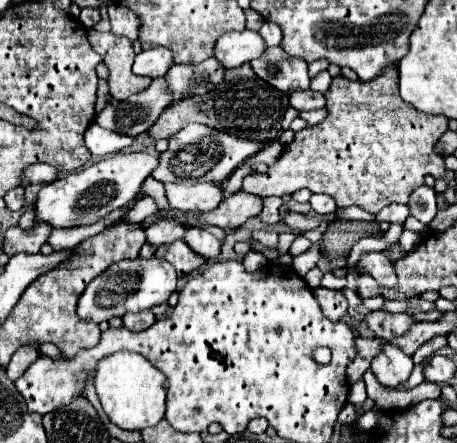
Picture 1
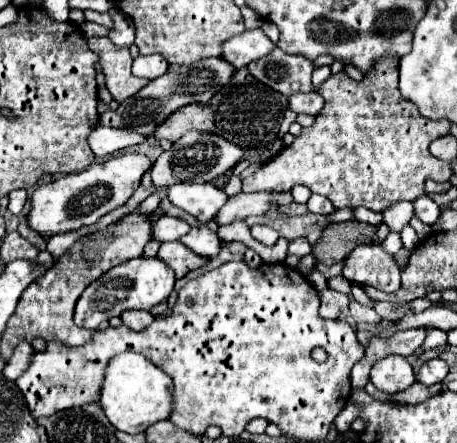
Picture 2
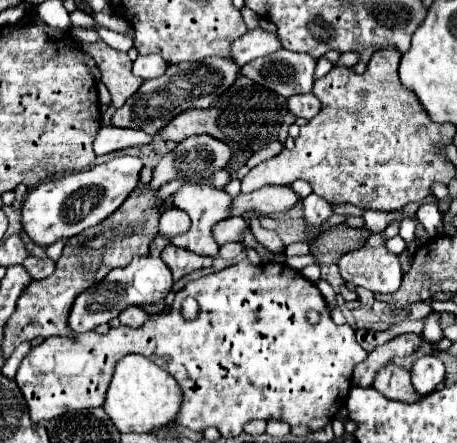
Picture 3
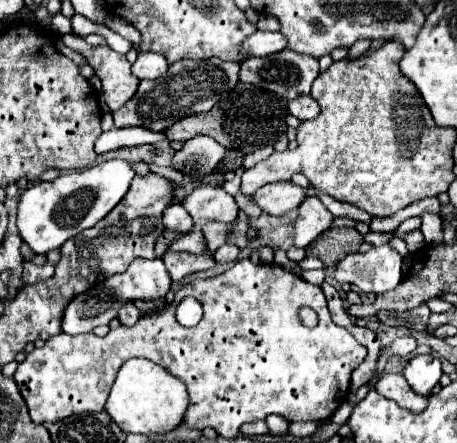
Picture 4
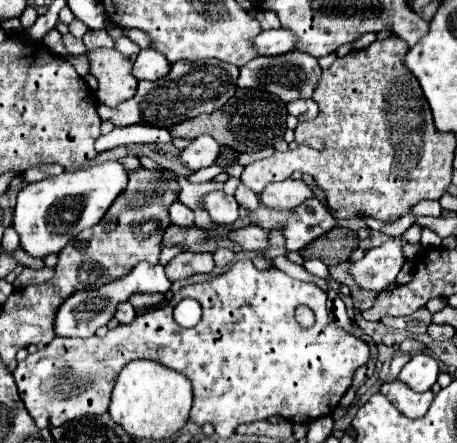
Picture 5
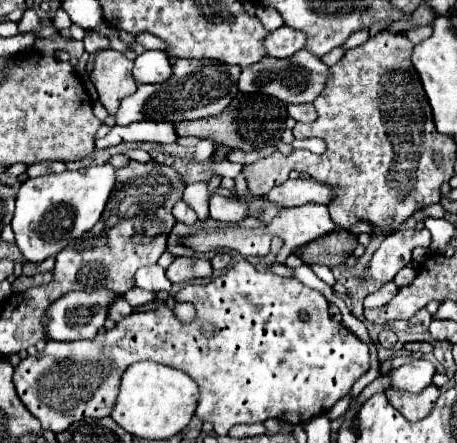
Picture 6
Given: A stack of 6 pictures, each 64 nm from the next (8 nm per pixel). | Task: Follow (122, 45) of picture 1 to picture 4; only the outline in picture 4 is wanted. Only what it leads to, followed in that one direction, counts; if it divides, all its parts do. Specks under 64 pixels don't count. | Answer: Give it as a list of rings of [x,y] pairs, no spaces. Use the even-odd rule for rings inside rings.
[[[76,34],[62,36],[62,42],[68,48],[72,48],[88,58],[90,66],[96,70],[96,76],[102,82],[104,102],[108,104],[108,108],[112,112],[122,108],[130,100],[130,96],[138,90],[140,80],[130,72],[130,62],[126,60],[124,54],[114,52],[106,44],[90,46]]]

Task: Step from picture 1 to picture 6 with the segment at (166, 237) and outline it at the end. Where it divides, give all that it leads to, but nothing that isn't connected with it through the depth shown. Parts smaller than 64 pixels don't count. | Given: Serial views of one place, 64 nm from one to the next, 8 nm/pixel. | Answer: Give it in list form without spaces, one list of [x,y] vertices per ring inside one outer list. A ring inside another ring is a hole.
[[[182,200],[174,204],[174,208],[172,208],[172,214],[174,214],[176,222],[188,224],[188,226],[192,226],[192,224],[198,220],[198,218],[196,218],[196,212],[194,212],[194,210],[192,210],[188,204],[184,204]]]

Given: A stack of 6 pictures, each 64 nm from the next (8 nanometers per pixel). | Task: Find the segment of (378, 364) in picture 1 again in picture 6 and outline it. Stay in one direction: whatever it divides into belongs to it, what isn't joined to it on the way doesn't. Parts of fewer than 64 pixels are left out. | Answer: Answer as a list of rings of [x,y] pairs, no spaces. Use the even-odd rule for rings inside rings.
[[[432,384],[420,394],[398,392],[398,388],[388,388],[384,394],[388,402],[392,402],[392,406],[396,406],[398,412],[402,412],[404,418],[408,418],[410,422],[418,422],[430,414],[430,410],[434,408],[434,402],[440,396],[440,390]]]

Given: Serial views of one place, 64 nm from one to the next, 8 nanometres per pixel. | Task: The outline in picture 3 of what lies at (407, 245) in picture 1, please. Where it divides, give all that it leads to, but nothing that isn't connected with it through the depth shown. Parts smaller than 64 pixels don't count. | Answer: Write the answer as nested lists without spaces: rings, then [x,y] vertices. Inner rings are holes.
[[[408,218],[408,220],[402,222],[402,226],[400,226],[400,236],[402,236],[402,240],[404,240],[406,244],[414,242],[414,228],[416,228],[416,220],[414,220],[414,218]]]

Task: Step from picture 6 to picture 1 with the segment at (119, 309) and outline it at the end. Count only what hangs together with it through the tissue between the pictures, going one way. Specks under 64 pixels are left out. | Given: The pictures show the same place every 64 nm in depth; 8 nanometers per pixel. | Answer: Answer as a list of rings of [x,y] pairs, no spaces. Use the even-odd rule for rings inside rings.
[[[150,310],[148,312],[136,312],[136,314],[128,312],[122,316],[122,322],[124,322],[124,328],[128,328],[132,332],[142,332],[142,330],[150,328],[152,322],[156,322],[156,318]]]

